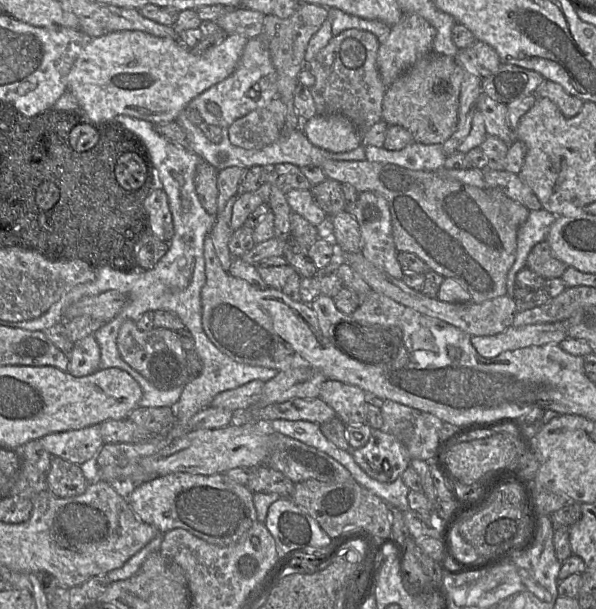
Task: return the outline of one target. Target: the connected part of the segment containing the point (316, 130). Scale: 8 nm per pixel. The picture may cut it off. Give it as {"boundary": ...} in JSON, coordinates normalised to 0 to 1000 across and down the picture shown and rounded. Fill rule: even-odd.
{"boundary":[[[530,187],[507,199],[505,212],[527,240],[552,250],[574,251],[604,240],[604,217],[576,189]]]}

